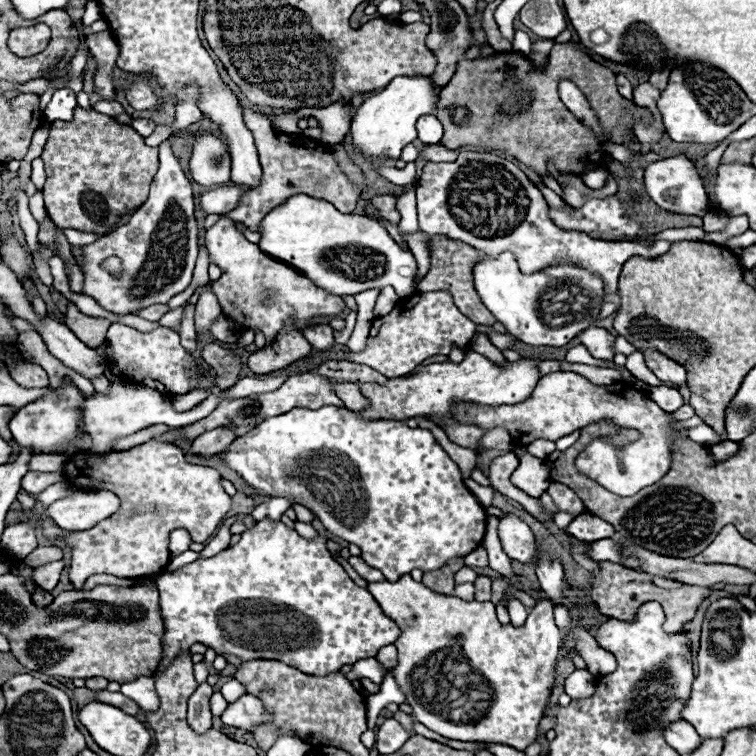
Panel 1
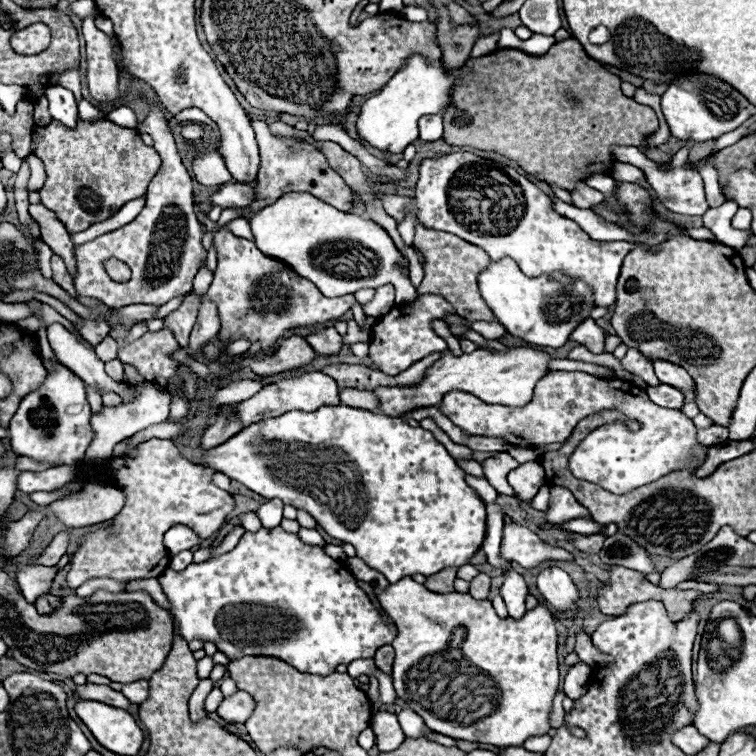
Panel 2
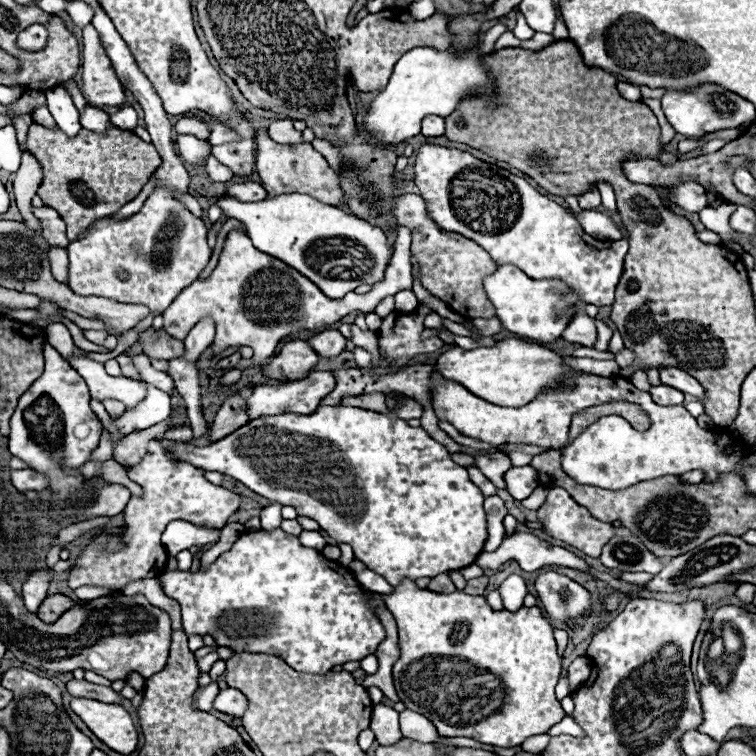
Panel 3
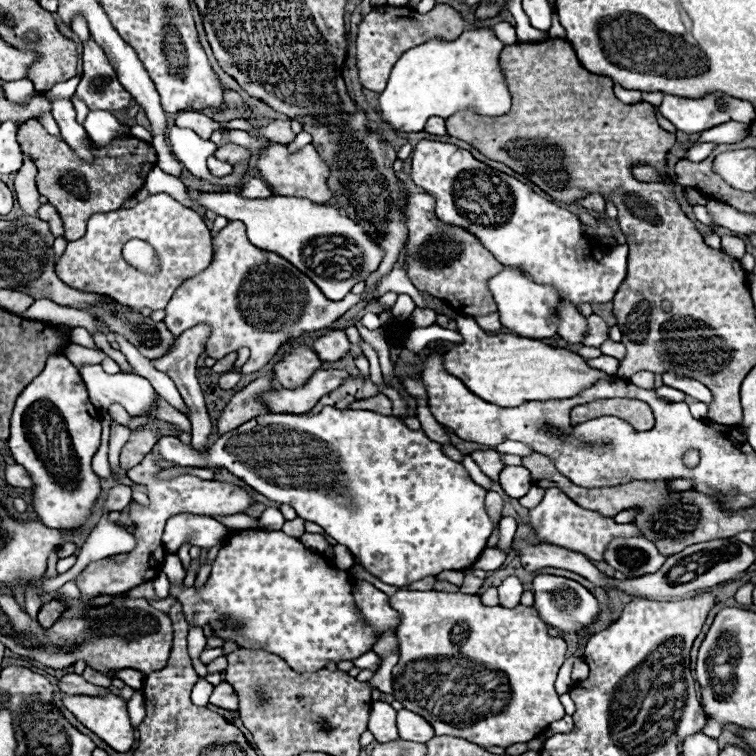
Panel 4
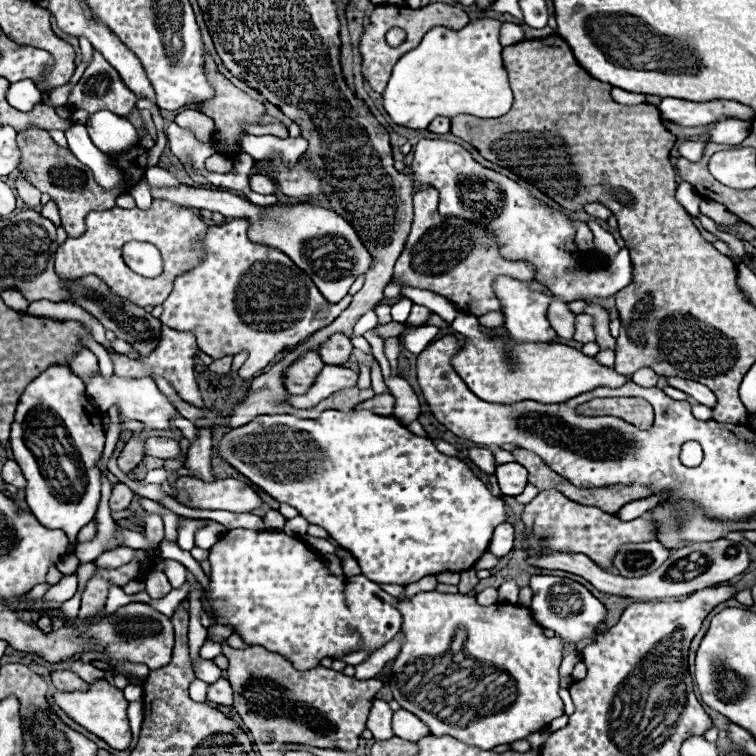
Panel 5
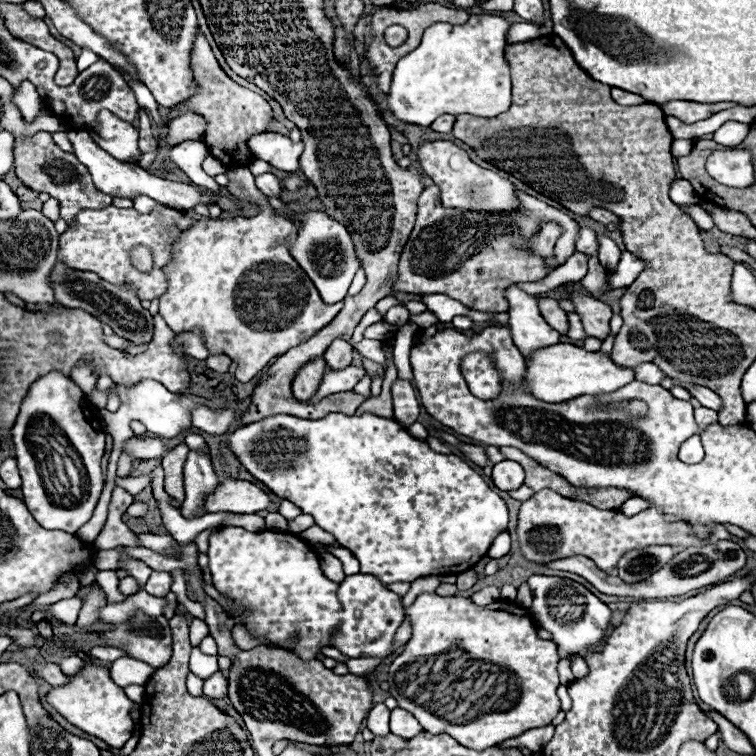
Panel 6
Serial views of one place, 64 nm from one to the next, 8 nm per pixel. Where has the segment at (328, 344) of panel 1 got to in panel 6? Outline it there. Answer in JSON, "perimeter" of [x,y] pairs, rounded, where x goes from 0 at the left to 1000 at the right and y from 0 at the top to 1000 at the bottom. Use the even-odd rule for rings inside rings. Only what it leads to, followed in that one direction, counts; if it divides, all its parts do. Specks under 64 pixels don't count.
{"perimeter":[[[442,450],[442,455],[437,455],[437,460],[429,466],[429,476],[437,487],[450,489],[450,487],[463,484],[466,466],[468,460],[458,450]]]}

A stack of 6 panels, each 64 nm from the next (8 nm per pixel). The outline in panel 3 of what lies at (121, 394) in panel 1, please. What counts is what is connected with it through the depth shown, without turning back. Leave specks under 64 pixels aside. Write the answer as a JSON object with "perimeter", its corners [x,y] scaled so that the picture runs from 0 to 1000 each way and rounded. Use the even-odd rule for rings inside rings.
{"perimeter":[[[196,508],[196,524],[190,534],[183,534],[183,540],[167,542],[161,553],[151,553],[159,574],[172,574],[183,571],[190,566],[198,566],[209,558],[217,558],[228,550],[228,537],[225,537],[225,524],[204,511]],[[143,566],[135,569],[135,579],[132,579],[132,587],[130,593],[122,597],[118,610],[124,608],[146,608],[146,601],[148,601],[148,587],[146,587],[146,571]]]}

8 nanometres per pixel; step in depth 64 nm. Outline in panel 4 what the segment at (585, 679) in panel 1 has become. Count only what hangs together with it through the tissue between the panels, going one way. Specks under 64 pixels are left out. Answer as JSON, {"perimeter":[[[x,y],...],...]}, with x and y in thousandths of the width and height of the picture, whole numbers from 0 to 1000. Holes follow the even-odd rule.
{"perimeter":[[[765,870],[759,876],[759,884],[757,884],[757,899],[759,902],[770,902],[775,894],[778,894],[778,878],[770,870]]]}

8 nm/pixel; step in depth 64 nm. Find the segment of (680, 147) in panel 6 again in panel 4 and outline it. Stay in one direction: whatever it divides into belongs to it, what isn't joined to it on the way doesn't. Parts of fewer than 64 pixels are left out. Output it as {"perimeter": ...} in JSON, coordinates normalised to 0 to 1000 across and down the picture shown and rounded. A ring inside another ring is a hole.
{"perimeter":[[[939,188],[918,190],[918,193],[913,193],[907,198],[907,209],[913,209],[913,212],[931,212],[942,201],[942,196],[944,196],[944,190],[939,190]]]}

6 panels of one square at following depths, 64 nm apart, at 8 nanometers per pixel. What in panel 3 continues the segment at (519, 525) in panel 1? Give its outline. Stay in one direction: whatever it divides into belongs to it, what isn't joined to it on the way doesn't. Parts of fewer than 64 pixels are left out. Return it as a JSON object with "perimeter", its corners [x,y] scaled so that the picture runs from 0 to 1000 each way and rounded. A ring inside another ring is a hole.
{"perimeter":[[[680,704],[677,709],[667,712],[659,728],[638,730],[630,746],[635,751],[656,754],[672,741],[683,741],[696,757],[706,757],[717,749],[749,749],[749,751],[759,751],[780,759],[778,746],[767,735],[757,733],[743,722],[730,722],[704,706],[688,706],[688,704]]]}

